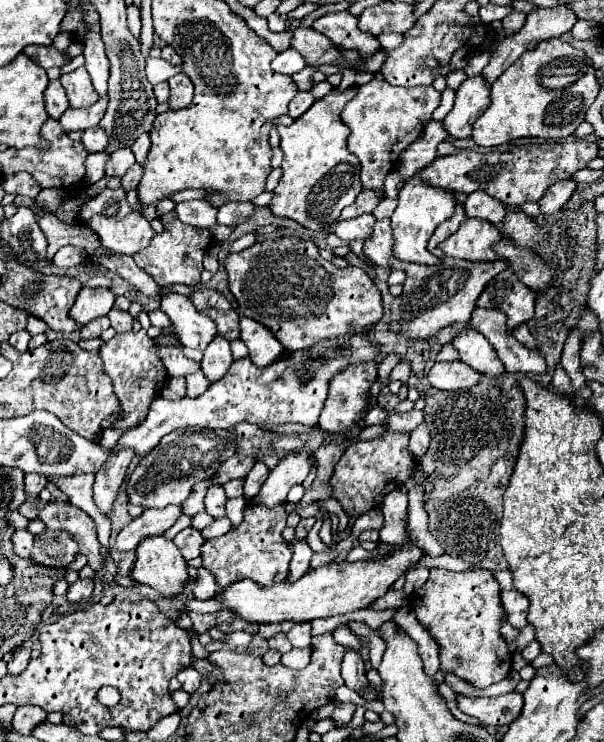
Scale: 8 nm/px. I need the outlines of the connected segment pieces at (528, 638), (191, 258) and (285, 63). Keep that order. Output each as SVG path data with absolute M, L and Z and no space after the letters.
M528 624L528 626L524 626L522 630L520 630L520 636L514 640L514 642L510 642L508 644L508 648L510 648L510 652L520 652L526 644L530 644L532 640L534 640L534 626L532 624Z
M168 212L160 218L164 222L164 232L156 234L140 254L134 254L134 260L140 268L144 268L160 286L168 284L184 284L184 286L196 286L200 282L200 272L202 268L202 258L212 244L212 236L208 230L188 226L178 220L176 212Z
M292 48L280 52L272 60L272 70L280 72L280 74L288 74L288 76L292 76L294 72L300 72L304 66L306 66L304 58L300 54L296 54L296 50L292 50Z

